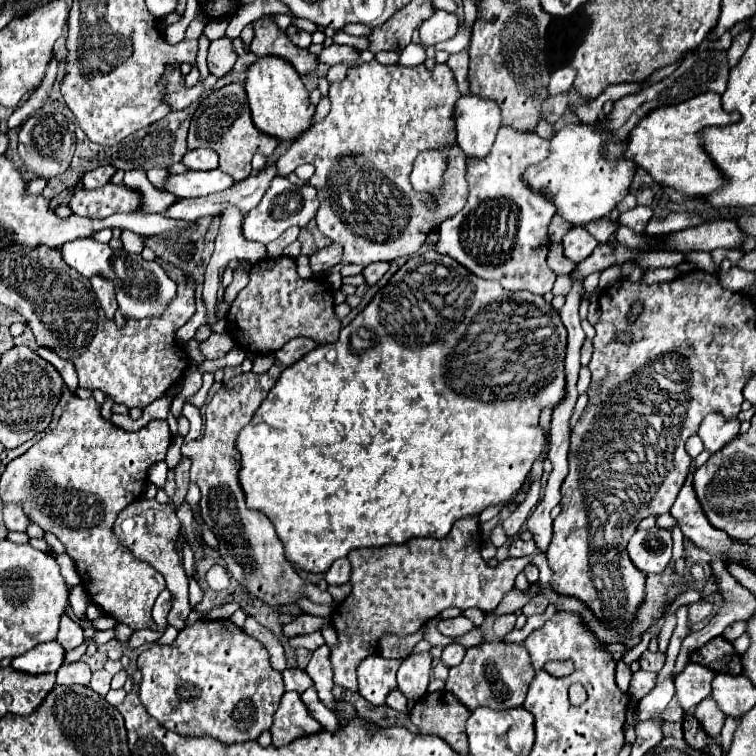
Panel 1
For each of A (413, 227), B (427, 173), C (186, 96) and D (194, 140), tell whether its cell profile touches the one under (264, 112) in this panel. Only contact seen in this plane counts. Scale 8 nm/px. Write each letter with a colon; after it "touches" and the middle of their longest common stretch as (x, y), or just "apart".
A: touches (302, 133)
B: apart
C: apart
D: touches (252, 119)

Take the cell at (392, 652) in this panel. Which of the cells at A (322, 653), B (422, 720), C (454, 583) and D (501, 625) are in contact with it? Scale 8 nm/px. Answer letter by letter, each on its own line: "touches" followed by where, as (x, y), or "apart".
A: apart
B: apart
C: touches (397, 635)
D: apart

